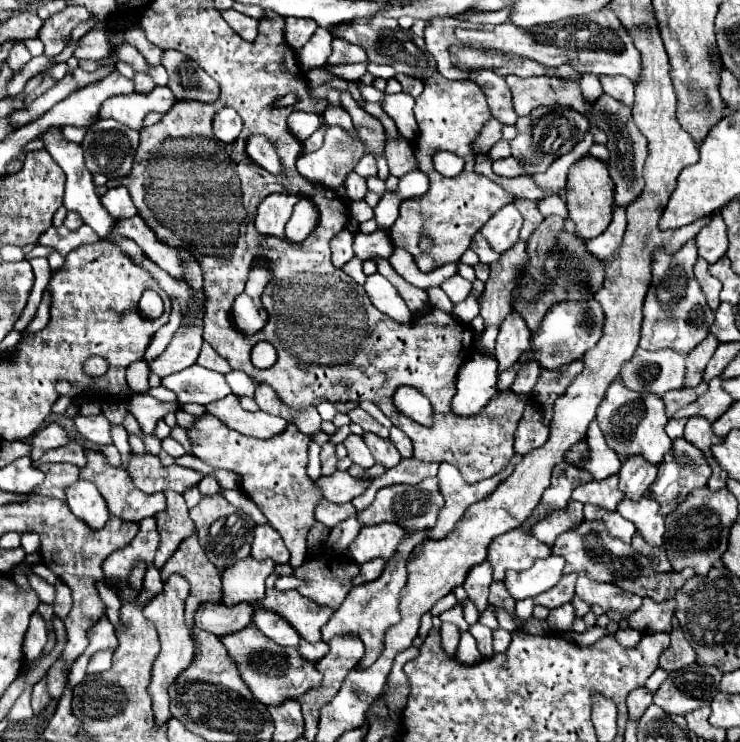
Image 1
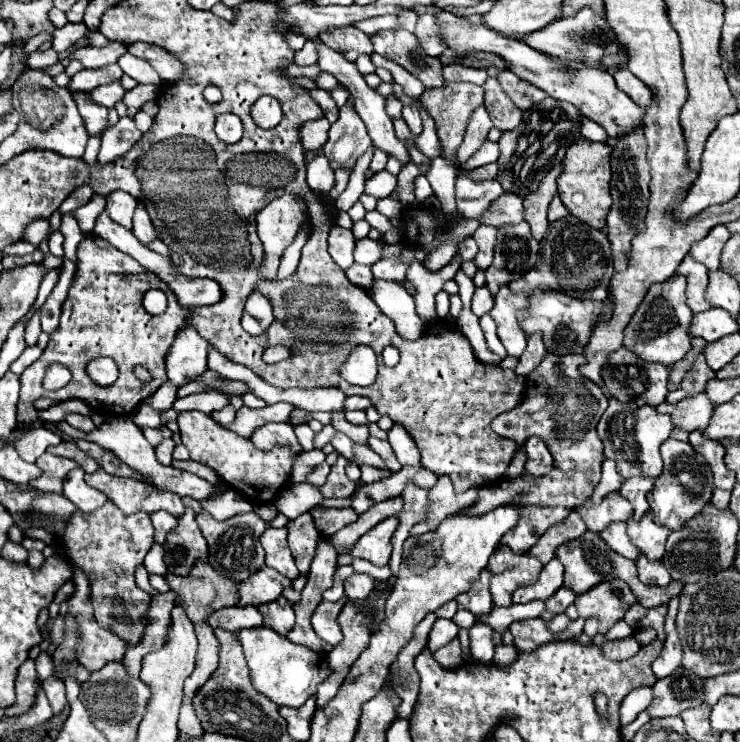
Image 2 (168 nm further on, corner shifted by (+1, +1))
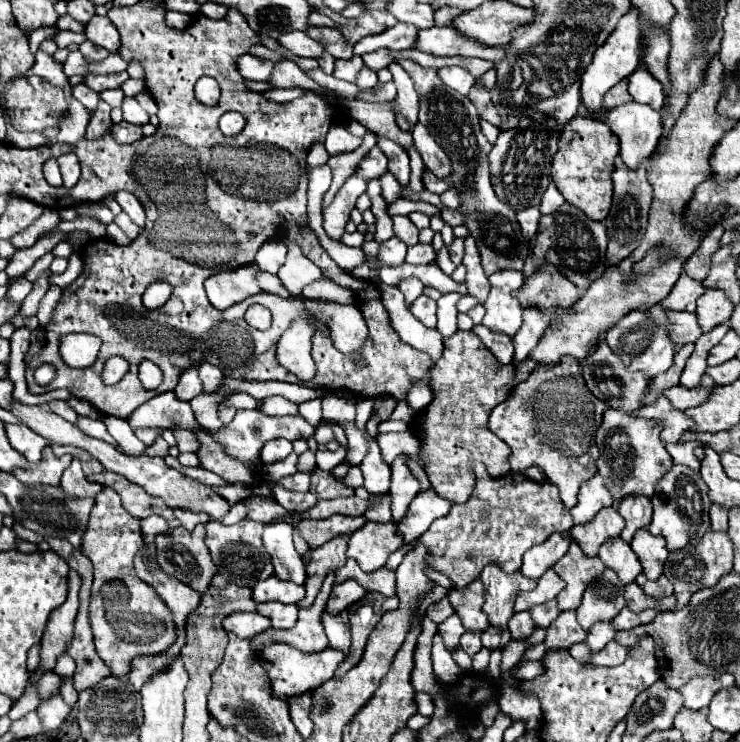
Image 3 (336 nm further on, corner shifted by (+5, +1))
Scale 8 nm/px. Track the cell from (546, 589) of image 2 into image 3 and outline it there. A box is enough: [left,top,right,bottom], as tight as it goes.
[514,568,564,612]

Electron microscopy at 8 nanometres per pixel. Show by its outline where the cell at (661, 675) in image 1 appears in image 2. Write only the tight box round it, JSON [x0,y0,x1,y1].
[620,686,652,726]

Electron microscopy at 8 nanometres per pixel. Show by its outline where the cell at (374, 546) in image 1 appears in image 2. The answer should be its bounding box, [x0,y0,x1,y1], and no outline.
[352,518,398,566]

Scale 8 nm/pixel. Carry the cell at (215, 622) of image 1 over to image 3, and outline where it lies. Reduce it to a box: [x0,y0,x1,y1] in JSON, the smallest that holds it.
[222,612,270,638]

